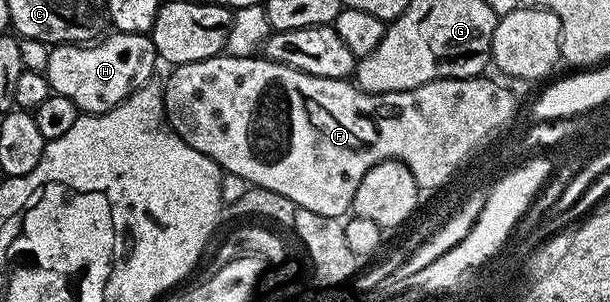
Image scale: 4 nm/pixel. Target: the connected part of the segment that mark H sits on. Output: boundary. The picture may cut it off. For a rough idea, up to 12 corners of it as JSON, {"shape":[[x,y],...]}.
{"shape":[[150,34],[54,44],[54,94],[100,115],[152,82]]}

